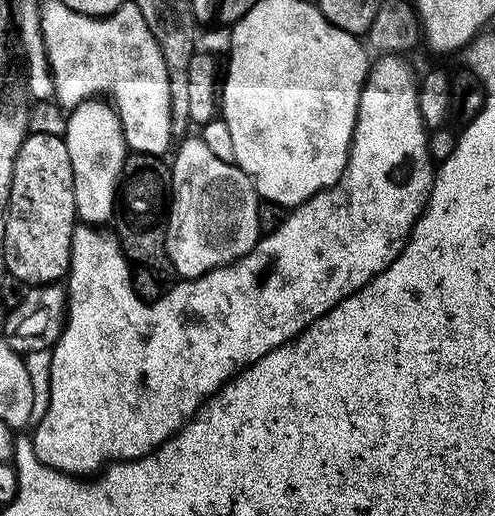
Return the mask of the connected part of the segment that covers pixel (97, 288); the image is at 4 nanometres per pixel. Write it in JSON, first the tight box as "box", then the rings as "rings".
{"box":[32,55,436,479],"rings":[[[386,55],[381,59],[383,61],[378,61],[375,65],[373,62],[368,73],[368,80],[362,87],[354,138],[350,144],[350,158],[346,169],[342,172],[342,178],[329,189],[322,190],[315,197],[309,197],[302,205],[291,208],[282,225],[267,232],[255,245],[254,250],[244,254],[239,261],[234,261],[231,265],[221,265],[218,269],[208,271],[203,277],[179,280],[177,282],[179,285],[172,286],[163,297],[156,298],[151,305],[145,305],[138,298],[137,291],[130,286],[132,265],[126,254],[123,253],[117,236],[113,232],[101,233],[104,232],[101,228],[89,224],[75,224],[70,248],[68,308],[65,325],[50,355],[52,359],[50,406],[42,421],[33,426],[34,433],[32,432],[34,453],[45,465],[57,469],[59,473],[82,479],[87,475],[97,474],[99,470],[111,463],[135,461],[137,457],[145,457],[147,453],[154,452],[155,449],[159,449],[163,443],[170,440],[187,421],[191,420],[235,373],[248,369],[252,363],[256,363],[273,349],[279,349],[286,341],[293,341],[313,321],[320,319],[328,311],[332,311],[332,307],[340,304],[345,297],[351,297],[353,293],[363,289],[377,273],[385,271],[397,259],[398,254],[402,252],[403,244],[410,240],[410,235],[414,232],[418,216],[426,207],[426,201],[430,197],[430,188],[434,185],[436,165],[435,162],[430,162],[430,149],[426,146],[428,128],[418,109],[419,86],[416,84],[416,77],[414,79],[410,74],[410,69],[401,61],[403,59],[401,56]]]}

